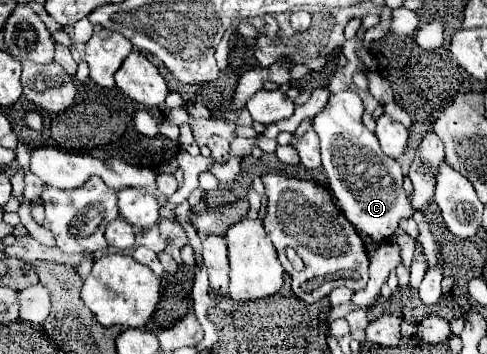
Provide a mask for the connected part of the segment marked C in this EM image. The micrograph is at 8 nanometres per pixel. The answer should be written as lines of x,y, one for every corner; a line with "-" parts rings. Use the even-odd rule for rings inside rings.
340,91
328,99
328,105
312,119
312,125
320,137
322,167
326,171
336,205
342,211
342,215
354,225
354,229
362,237
362,241
368,245
368,243
378,243
382,239
392,237
398,223
402,219
408,219
414,215
414,207
410,205
408,195
402,189
404,173
400,169
400,163
382,153
376,135
370,133
362,125
362,119
360,119
362,111
364,111
364,105
354,91

